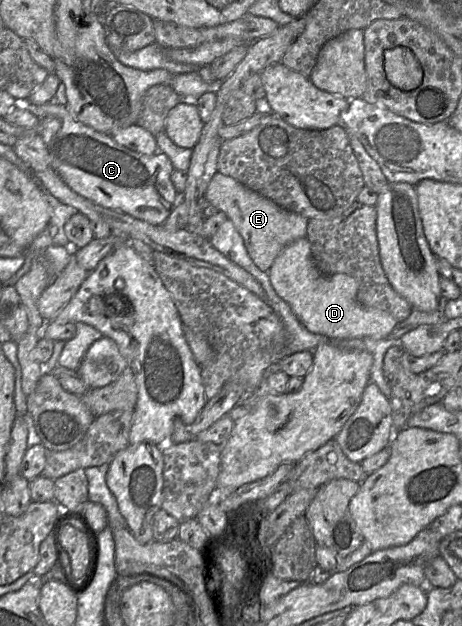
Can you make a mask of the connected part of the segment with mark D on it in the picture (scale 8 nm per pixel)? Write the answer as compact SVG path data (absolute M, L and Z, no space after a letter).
M307 238L287 245L268 270L270 283L291 308L298 321L310 332L332 340L387 337L397 320L388 312L365 307L357 299L359 282L347 274L325 275L316 267Z

